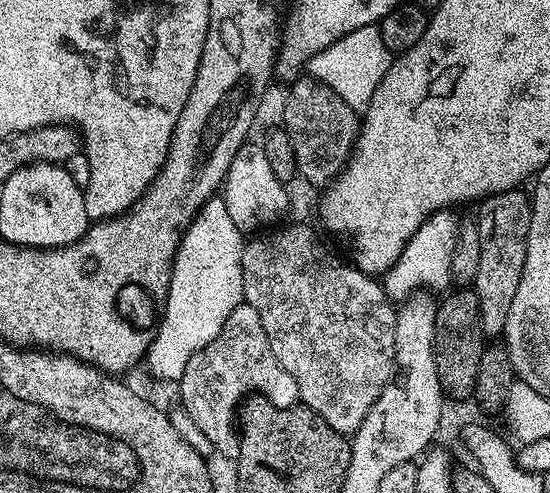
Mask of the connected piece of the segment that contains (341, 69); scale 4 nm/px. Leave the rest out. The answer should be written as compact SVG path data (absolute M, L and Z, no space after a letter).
M369 25L344 35L339 41L320 51L308 62L308 69L319 81L332 87L336 95L340 95L340 99L348 103L348 107L362 111L367 105L358 97L358 93L354 93L354 85L370 85L372 92L375 92L380 79L384 79L391 60L391 51L388 47L384 47L384 39L380 39L378 26Z

